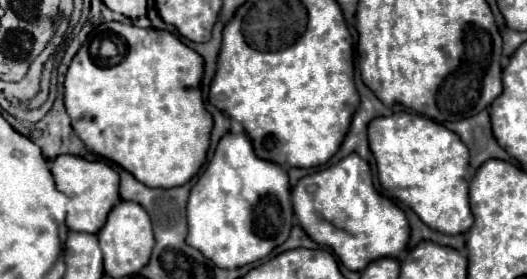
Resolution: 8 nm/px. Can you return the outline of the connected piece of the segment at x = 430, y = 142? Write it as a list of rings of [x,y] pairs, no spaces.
[[[397,112],[369,122],[369,148],[377,160],[381,188],[407,204],[431,230],[463,234],[473,226],[469,208],[469,150],[461,138],[427,116]]]

